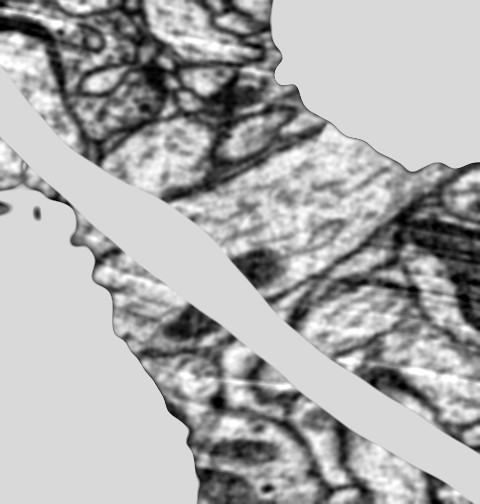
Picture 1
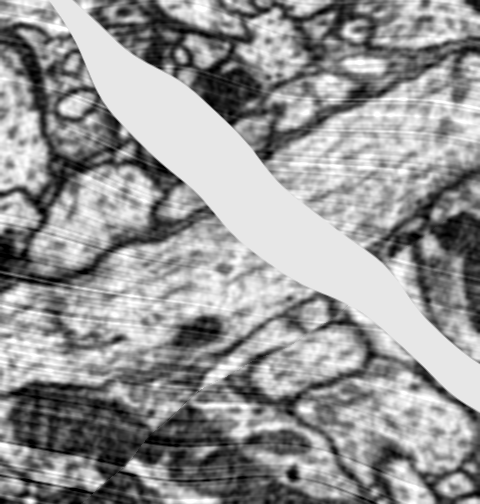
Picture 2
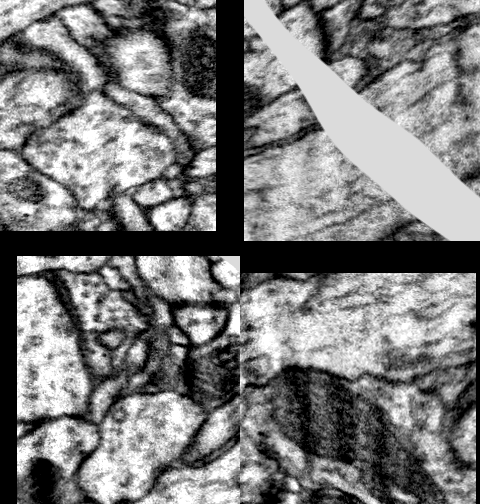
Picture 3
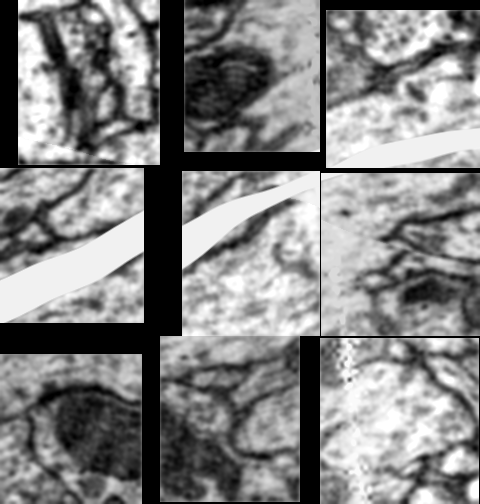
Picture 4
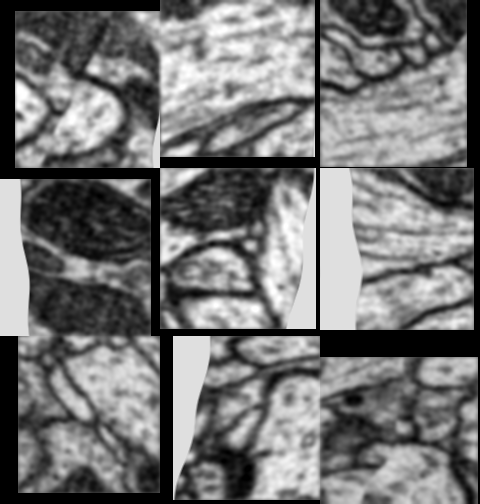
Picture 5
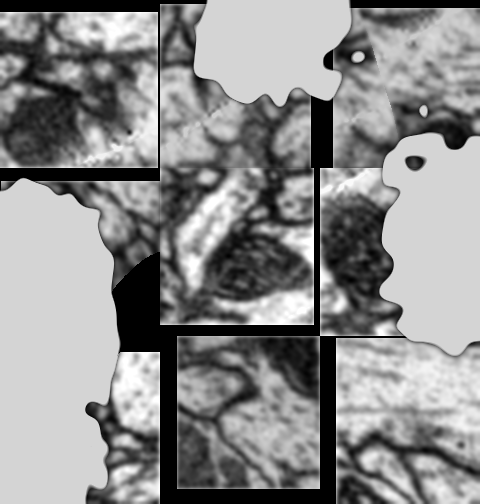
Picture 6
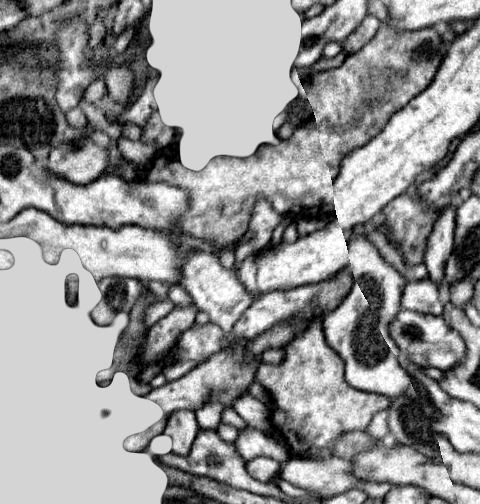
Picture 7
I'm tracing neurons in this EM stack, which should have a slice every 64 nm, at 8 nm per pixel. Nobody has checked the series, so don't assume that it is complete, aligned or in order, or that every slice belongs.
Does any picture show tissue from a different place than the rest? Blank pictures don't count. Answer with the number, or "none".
7

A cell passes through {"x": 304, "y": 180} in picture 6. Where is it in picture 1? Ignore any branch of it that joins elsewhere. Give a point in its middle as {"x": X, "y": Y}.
{"x": 205, "y": 81}

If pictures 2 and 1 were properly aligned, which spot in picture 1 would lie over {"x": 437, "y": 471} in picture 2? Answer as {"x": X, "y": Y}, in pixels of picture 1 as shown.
{"x": 457, "y": 420}

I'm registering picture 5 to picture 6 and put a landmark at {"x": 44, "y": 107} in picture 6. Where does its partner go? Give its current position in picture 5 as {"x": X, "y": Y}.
{"x": 453, "y": 192}

